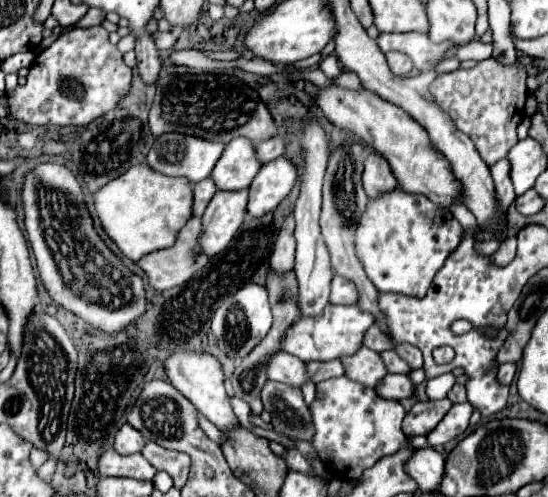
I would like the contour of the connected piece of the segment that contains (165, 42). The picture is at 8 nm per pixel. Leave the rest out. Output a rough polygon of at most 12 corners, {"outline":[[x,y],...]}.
{"outline":[[155,32],[159,50],[171,50],[177,42],[173,32]]}

